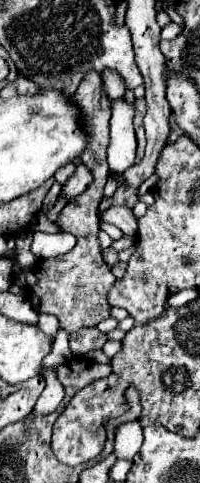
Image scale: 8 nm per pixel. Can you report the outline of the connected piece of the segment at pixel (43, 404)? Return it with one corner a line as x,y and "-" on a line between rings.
51,367
44,369
44,377
46,386
35,404
31,417
54,412
65,395
63,385
59,382

